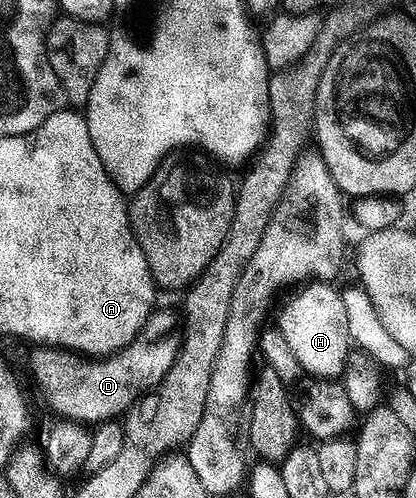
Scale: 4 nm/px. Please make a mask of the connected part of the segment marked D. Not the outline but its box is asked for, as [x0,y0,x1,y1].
[31,313,181,423]

